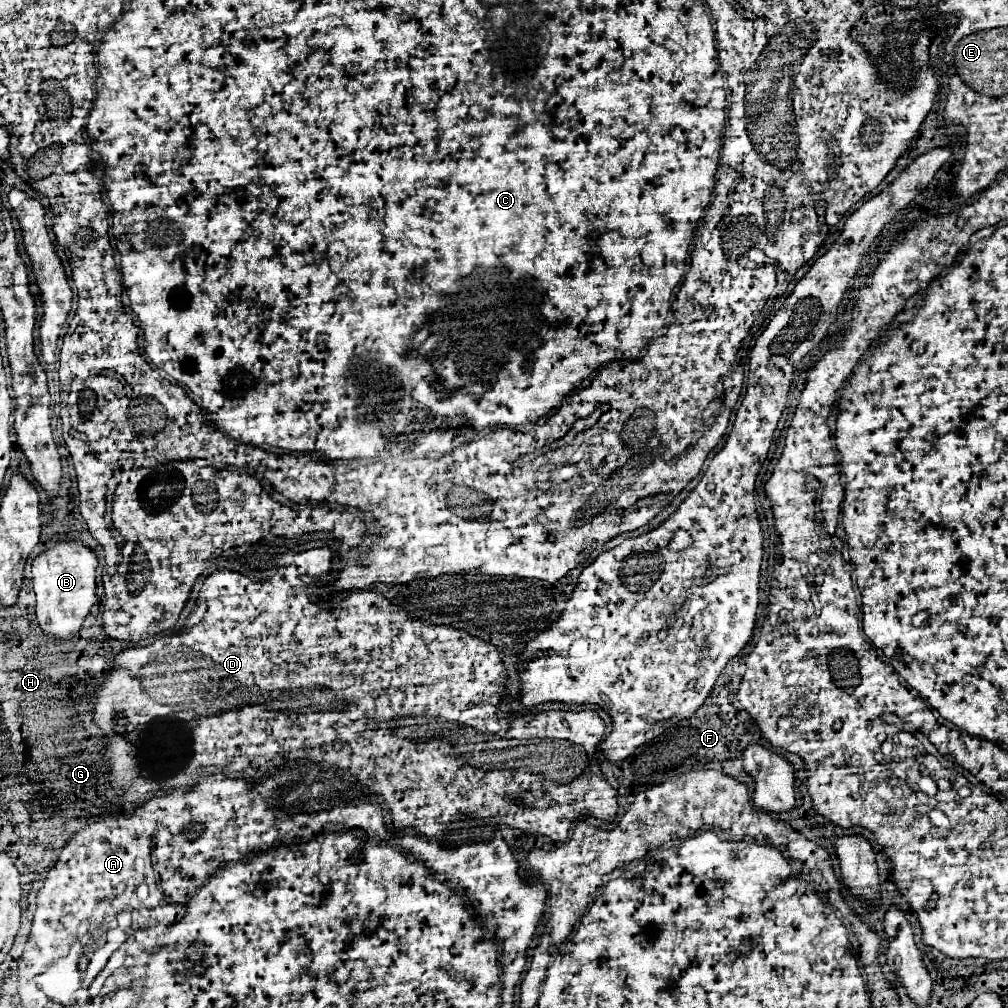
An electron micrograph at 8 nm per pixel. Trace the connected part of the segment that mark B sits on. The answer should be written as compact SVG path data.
M75 540L57 542L47 552L39 554L33 564L33 592L37 596L37 622L45 636L53 640L69 640L81 628L91 606L97 602L95 568L97 556Z

